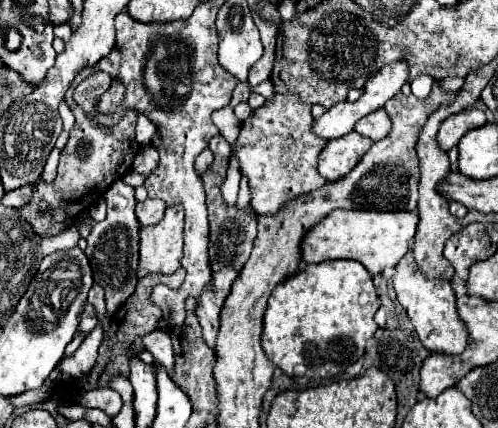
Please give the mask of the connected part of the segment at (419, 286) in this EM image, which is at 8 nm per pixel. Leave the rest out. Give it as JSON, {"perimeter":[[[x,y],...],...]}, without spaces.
{"perimeter":[[[411,249],[395,265],[393,289],[397,293],[397,301],[407,311],[421,343],[429,351],[439,351],[439,353],[443,351],[449,355],[457,355],[459,351],[463,351],[463,347],[467,347],[467,327],[463,327],[463,321],[457,315],[457,303],[453,297],[451,283],[439,281],[439,279],[427,279],[427,275],[423,275],[423,271],[419,271]]]}

